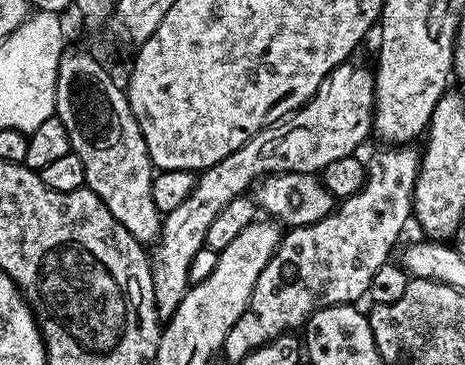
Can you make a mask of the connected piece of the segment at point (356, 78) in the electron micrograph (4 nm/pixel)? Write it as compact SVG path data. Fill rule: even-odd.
M347 60L339 67L335 67L319 83L315 95L301 109L290 113L283 121L267 127L255 134L251 140L239 151L227 155L219 163L204 170L197 177L197 186L175 207L175 211L164 214L161 222L161 234L157 236L151 249L151 268L153 271L153 290L155 291L155 303L157 304L158 318L168 319L179 307L183 295L190 287L189 272L191 271L191 259L195 259L195 251L205 248L205 236L207 227L211 225L215 215L231 203L231 199L248 194L254 188L255 183L262 177L268 177L275 173L312 173L320 174L327 167L327 163L335 163L335 159L352 157L358 152L357 148L365 141L365 136L370 136L373 127L373 74L374 70L365 65L353 65L352 60Z

